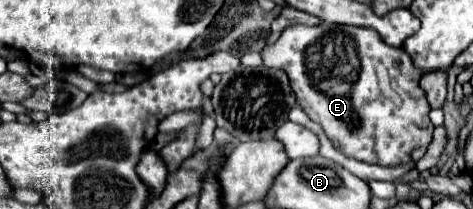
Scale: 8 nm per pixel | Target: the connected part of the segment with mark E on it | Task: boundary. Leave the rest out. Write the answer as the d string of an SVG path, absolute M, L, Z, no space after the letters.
M319 23L313 27L293 25L283 31L275 45L261 51L261 55L265 67L287 71L297 103L311 121L323 125L325 135L347 157L381 167L397 167L397 163L419 161L423 157L433 137L433 125L429 121L429 103L419 87L421 71L413 67L405 51L381 43L381 37L369 31L369 27L337 27L333 23Z

